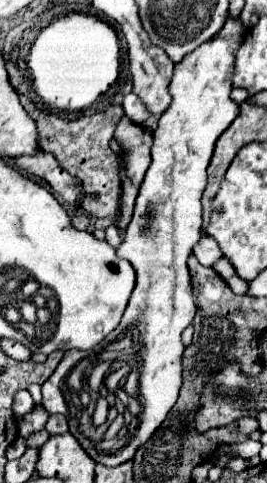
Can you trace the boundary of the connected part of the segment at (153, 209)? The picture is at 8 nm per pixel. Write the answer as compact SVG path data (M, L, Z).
M228 19L224 29L210 39L208 43L200 45L196 51L192 51L190 55L184 57L182 63L178 63L174 67L174 77L170 83L170 93L172 93L172 105L168 107L168 111L160 117L158 127L154 131L154 145L152 145L152 163L144 175L144 181L140 185L138 197L136 197L136 207L134 207L134 217L124 233L124 241L120 243L120 247L116 249L116 253L124 259L130 261L130 265L136 271L136 287L132 291L132 297L128 301L128 307L124 311L124 317L118 325L118 339L128 335L128 333L138 333L140 335L140 353L138 357L140 361L140 377L138 377L138 393L140 393L140 405L142 405L142 413L140 413L140 425L138 431L134 435L134 439L122 447L120 451L116 451L114 455L106 455L94 449L94 445L90 443L90 439L84 433L78 433L78 411L72 413L72 409L66 405L64 401L64 393L62 393L62 385L66 375L78 365L78 359L82 359L80 351L66 351L60 365L56 367L56 371L48 377L48 381L42 385L42 407L48 413L62 413L68 419L70 425L70 433L80 441L80 445L84 447L84 451L100 465L106 467L116 467L120 463L126 463L134 457L136 449L140 445L144 445L154 431L162 425L162 421L166 419L168 411L172 409L172 405L178 399L178 391L180 391L180 379L182 379L182 353L184 353L184 345L180 339L180 333L192 323L194 315L196 315L196 305L192 299L192 285L190 285L190 273L188 273L188 257L192 253L192 247L198 243L200 239L200 227L202 227L202 193L206 187L206 167L210 163L212 151L214 151L214 143L216 139L222 135L222 131L226 131L226 127L236 119L240 107L230 99L230 91L232 91L232 67L234 67L234 55L242 43L242 33L246 29L242 27L240 19Z

